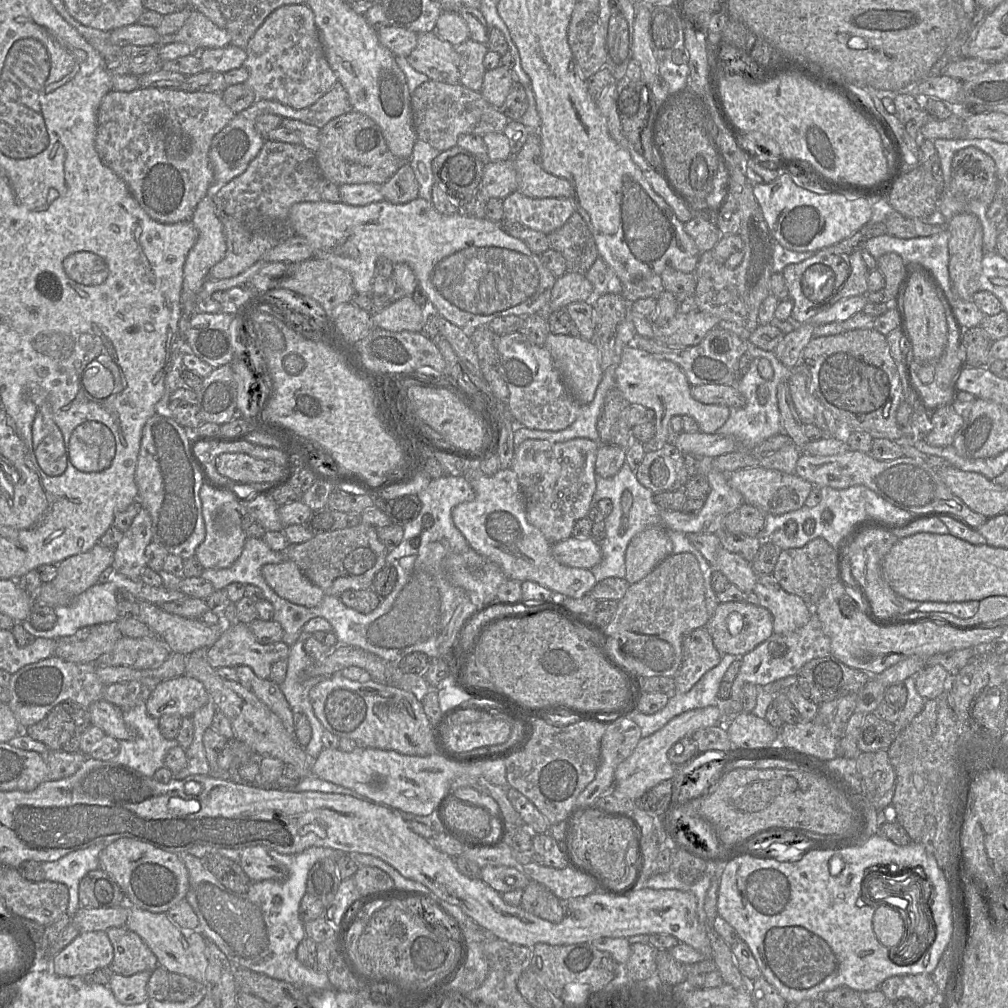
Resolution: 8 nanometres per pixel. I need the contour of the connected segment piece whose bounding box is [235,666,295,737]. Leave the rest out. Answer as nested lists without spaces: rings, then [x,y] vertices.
[[[237,666],[235,669],[239,683],[277,715],[286,731],[294,737],[294,714],[279,685],[269,679],[257,677],[248,666]]]

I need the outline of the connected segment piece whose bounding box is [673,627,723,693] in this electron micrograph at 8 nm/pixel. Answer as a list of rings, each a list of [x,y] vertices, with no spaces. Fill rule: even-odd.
[[[706,627],[697,628],[686,634],[682,640],[682,663],[673,676],[674,693],[688,692],[707,671],[719,664],[722,655],[714,646],[712,637]]]

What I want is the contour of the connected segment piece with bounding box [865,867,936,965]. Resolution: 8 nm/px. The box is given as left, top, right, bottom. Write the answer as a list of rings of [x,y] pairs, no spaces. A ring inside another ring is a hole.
[[[916,867],[914,871],[898,871],[894,874],[882,874],[886,871],[881,871],[879,875],[873,876],[866,883],[865,896],[873,901],[883,900],[885,903],[897,908],[904,919],[905,930],[910,929],[910,938],[908,939],[908,946],[900,952],[903,959],[903,965],[915,964],[924,953],[932,946],[936,938],[936,922],[934,920],[933,912],[929,906],[929,884],[925,881],[925,873],[921,867]],[[893,897],[898,897],[901,902],[895,902]]]

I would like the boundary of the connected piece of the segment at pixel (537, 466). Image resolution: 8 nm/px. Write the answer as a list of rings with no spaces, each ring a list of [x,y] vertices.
[[[574,438],[565,442],[526,439],[515,448],[510,468],[517,474],[527,520],[541,531],[550,544],[572,536],[575,523],[588,515],[596,491],[595,461],[599,445],[599,442],[587,438]]]

